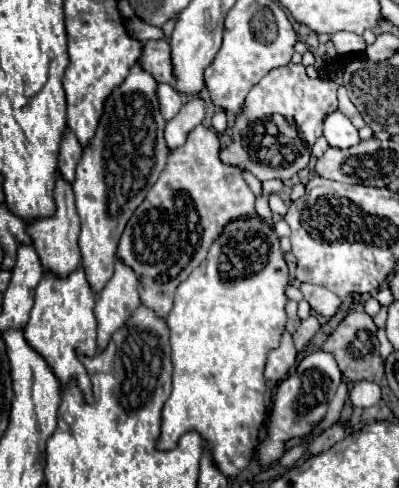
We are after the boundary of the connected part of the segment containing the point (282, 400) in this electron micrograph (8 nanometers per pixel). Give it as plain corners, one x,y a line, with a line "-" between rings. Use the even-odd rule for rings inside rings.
314,351
306,355
296,367
296,371
278,385
270,423
268,423
268,435
258,447
258,463
262,467
270,467
272,463
276,463
288,451
286,449
288,441
304,439
306,435
312,433
312,427
316,427
316,423
324,419
328,411
328,403
332,401
340,381
342,381
342,373
334,357
324,351

